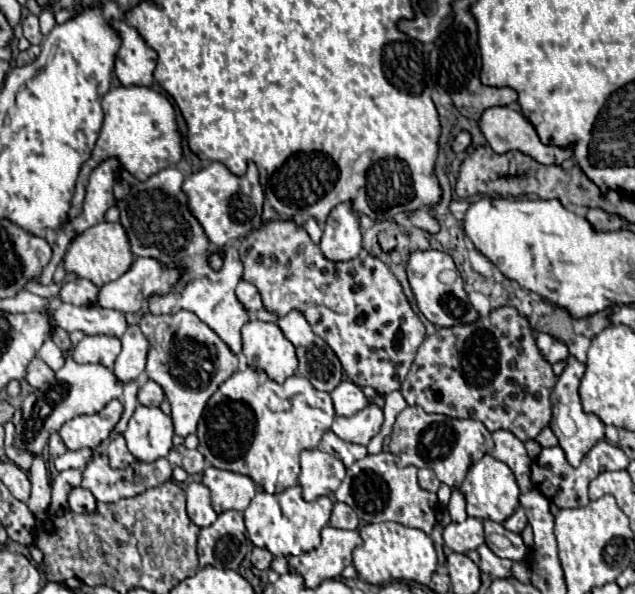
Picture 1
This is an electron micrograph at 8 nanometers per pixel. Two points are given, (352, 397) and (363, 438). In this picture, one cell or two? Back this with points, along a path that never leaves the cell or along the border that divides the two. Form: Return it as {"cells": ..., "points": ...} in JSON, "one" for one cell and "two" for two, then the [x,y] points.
{"cells":"two","points":[[335,416],[354,416],[360,410],[371,405],[379,406],[382,409]]}

